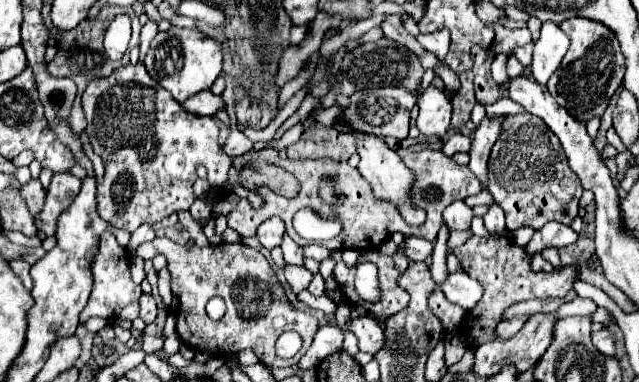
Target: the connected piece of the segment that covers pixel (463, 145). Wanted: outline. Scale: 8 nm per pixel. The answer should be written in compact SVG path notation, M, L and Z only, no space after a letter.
M453 132L453 134L449 134L449 138L445 140L441 152L451 158L451 156L457 154L457 152L469 152L469 148L471 148L471 140L469 140L467 136L459 134L459 132Z

